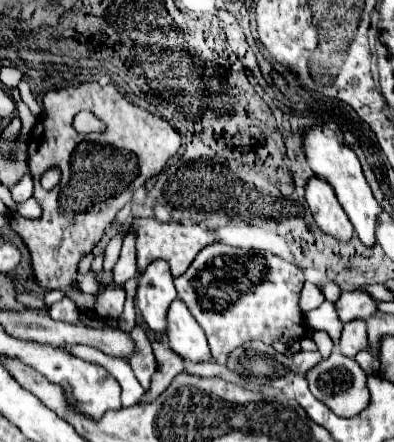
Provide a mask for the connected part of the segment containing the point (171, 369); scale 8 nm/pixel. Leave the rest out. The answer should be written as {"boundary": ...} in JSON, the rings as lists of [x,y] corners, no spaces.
{"boundary":[[[153,342],[153,354],[157,358],[157,372],[151,380],[151,388],[149,392],[145,392],[145,396],[141,400],[155,400],[169,384],[171,380],[183,372],[183,358],[179,358],[179,354],[175,354],[173,350],[166,347],[162,342]]]}

